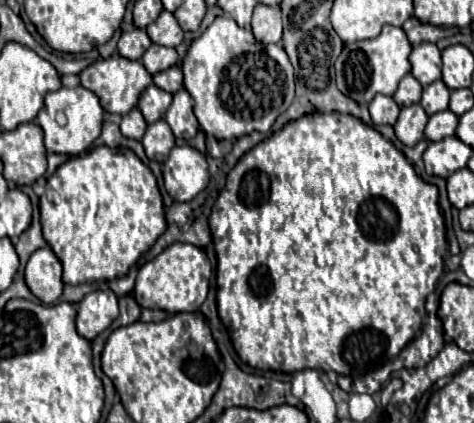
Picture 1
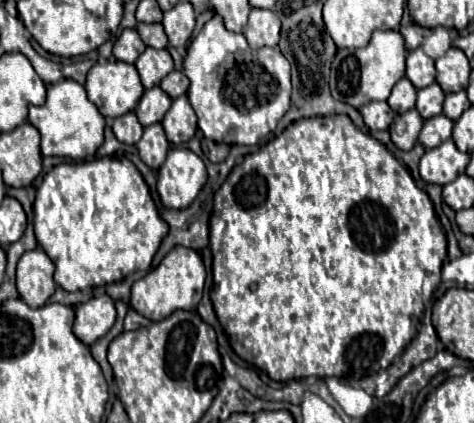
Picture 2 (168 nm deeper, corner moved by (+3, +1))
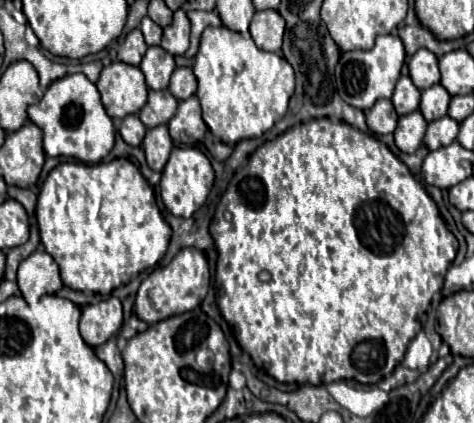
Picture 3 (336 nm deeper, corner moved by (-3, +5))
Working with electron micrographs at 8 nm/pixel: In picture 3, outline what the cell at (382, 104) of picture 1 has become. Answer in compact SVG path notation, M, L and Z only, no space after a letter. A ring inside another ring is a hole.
M377 100L375 106L371 110L365 112L367 116L367 126L373 134L381 136L381 134L391 134L397 126L397 112L391 104L391 100Z

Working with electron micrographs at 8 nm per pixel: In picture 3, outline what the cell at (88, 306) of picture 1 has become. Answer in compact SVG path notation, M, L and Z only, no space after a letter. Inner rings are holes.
M109 296L99 304L87 304L81 308L81 338L91 346L99 346L107 342L113 334L119 332L123 324L123 308L119 298Z

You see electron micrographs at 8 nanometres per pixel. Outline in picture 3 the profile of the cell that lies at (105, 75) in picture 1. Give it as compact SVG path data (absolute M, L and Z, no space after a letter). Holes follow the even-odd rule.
M113 62L103 68L97 88L111 118L137 114L147 102L147 84L139 66Z

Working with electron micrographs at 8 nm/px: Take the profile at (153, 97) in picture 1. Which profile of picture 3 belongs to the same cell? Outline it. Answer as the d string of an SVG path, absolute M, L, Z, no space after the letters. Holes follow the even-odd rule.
M149 90L149 100L139 112L139 118L147 128L155 128L159 124L167 124L175 112L177 100L169 90Z

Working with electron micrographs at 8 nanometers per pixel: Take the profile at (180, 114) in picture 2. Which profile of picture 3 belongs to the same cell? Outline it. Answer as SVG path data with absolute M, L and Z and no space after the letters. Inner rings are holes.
M197 96L181 100L177 114L171 118L167 126L169 126L169 134L175 146L201 142L205 138L207 124L201 118L201 106L199 106Z

